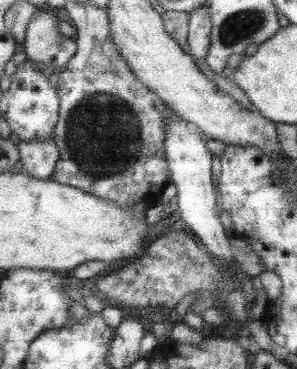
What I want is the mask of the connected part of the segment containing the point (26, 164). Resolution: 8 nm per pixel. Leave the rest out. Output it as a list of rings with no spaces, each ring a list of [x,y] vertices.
[[[53,137],[49,141],[23,141],[18,148],[22,171],[37,179],[51,179],[61,156]]]

